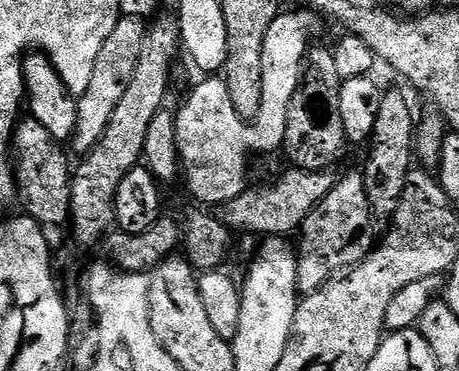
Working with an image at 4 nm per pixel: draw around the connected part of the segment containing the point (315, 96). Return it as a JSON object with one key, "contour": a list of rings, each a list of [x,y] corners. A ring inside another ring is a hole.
{"contour":[[[309,48],[304,62],[304,72],[300,85],[294,91],[294,99],[290,99],[290,111],[286,119],[286,135],[282,153],[293,161],[300,171],[328,171],[332,164],[344,153],[349,144],[346,131],[342,131],[342,111],[338,108],[340,94],[340,76],[332,49]]]}

